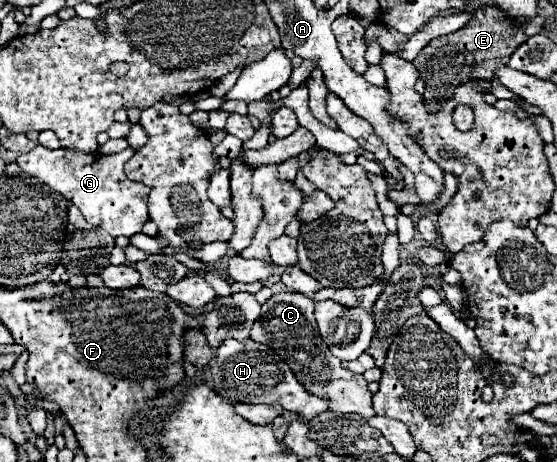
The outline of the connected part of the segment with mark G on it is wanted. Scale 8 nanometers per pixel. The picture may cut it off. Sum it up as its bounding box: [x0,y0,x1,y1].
[17,146,149,236]

